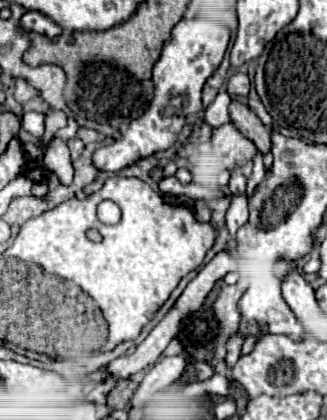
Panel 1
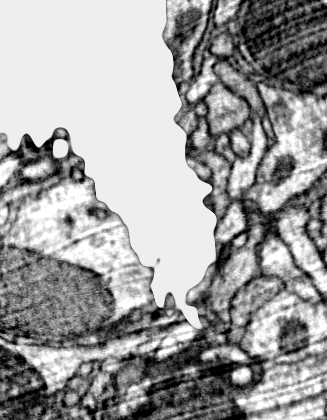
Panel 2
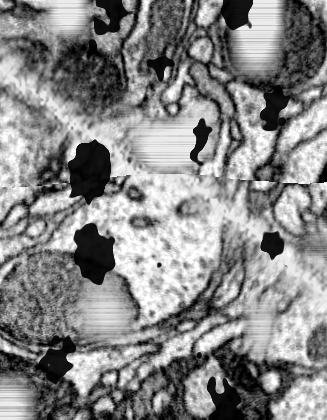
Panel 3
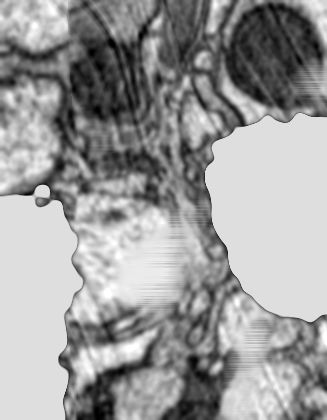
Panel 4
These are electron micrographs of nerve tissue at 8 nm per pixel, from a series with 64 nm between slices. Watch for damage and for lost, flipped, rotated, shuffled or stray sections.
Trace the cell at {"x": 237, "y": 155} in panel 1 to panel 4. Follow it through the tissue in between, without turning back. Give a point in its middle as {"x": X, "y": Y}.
{"x": 196, "y": 121}

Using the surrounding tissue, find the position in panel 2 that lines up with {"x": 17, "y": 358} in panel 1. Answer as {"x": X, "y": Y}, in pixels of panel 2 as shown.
{"x": 32, "y": 339}

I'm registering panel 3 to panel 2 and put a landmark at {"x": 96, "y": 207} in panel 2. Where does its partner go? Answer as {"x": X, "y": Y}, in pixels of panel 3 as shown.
{"x": 128, "y": 213}

